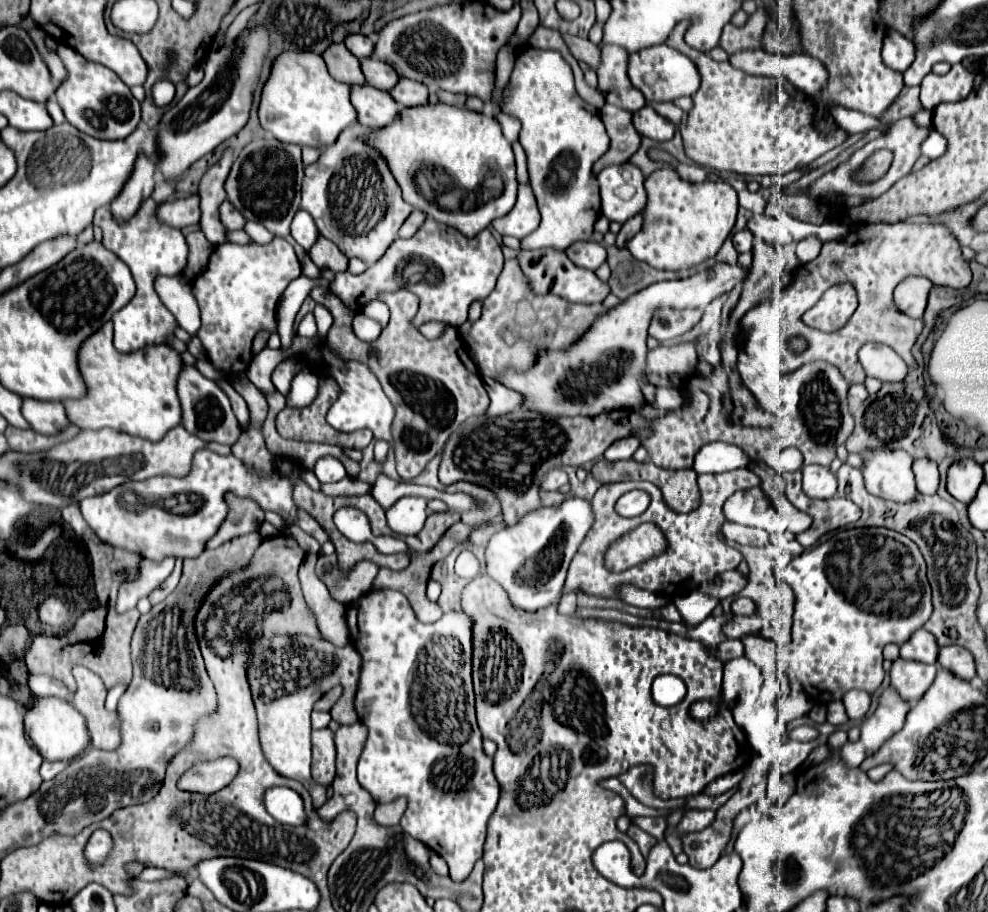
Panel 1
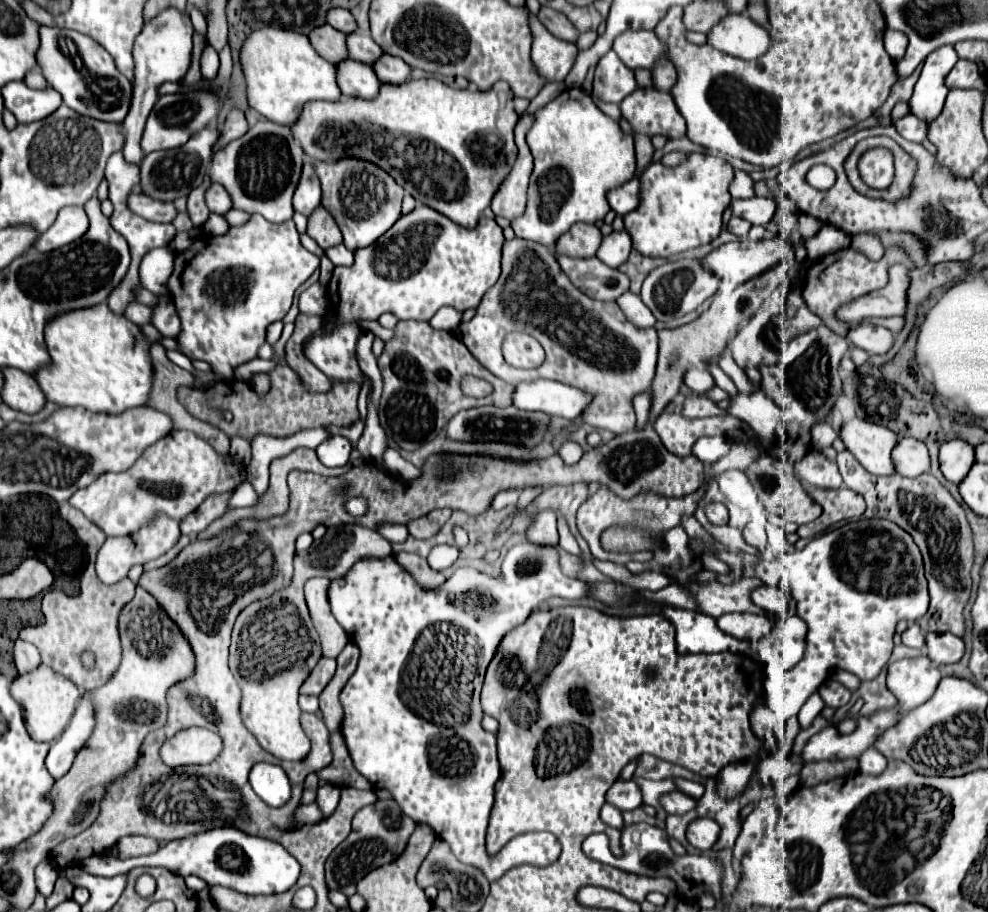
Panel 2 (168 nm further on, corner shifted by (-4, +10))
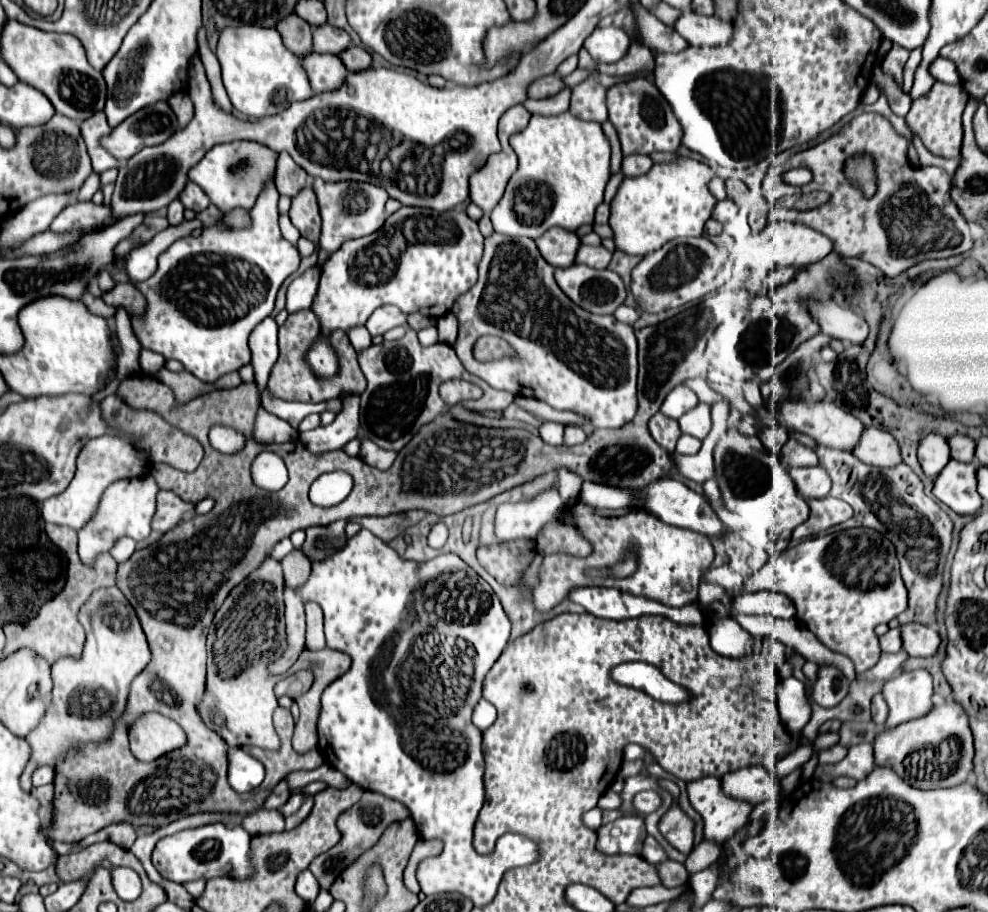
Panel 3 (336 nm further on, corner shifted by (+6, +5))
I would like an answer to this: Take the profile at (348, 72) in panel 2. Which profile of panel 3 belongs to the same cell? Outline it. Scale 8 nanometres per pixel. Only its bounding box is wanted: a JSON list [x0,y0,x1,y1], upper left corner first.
[301,53,347,93]

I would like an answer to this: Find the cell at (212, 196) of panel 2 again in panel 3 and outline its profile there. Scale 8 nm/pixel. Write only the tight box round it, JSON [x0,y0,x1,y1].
[179,181,209,211]

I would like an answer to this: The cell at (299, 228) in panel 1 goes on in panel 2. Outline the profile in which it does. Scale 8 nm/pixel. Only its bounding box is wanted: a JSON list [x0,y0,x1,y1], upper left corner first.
[293,164,321,218]

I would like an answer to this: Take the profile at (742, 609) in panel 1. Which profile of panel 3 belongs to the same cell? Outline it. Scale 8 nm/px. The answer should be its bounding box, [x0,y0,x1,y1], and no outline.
[727,591,797,619]

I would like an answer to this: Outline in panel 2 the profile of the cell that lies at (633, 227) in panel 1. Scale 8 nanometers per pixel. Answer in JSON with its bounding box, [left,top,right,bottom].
[597,230,631,268]

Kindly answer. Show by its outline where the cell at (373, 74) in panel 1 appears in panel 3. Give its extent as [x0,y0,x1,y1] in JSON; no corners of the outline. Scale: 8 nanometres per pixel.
[313,23,351,55]

